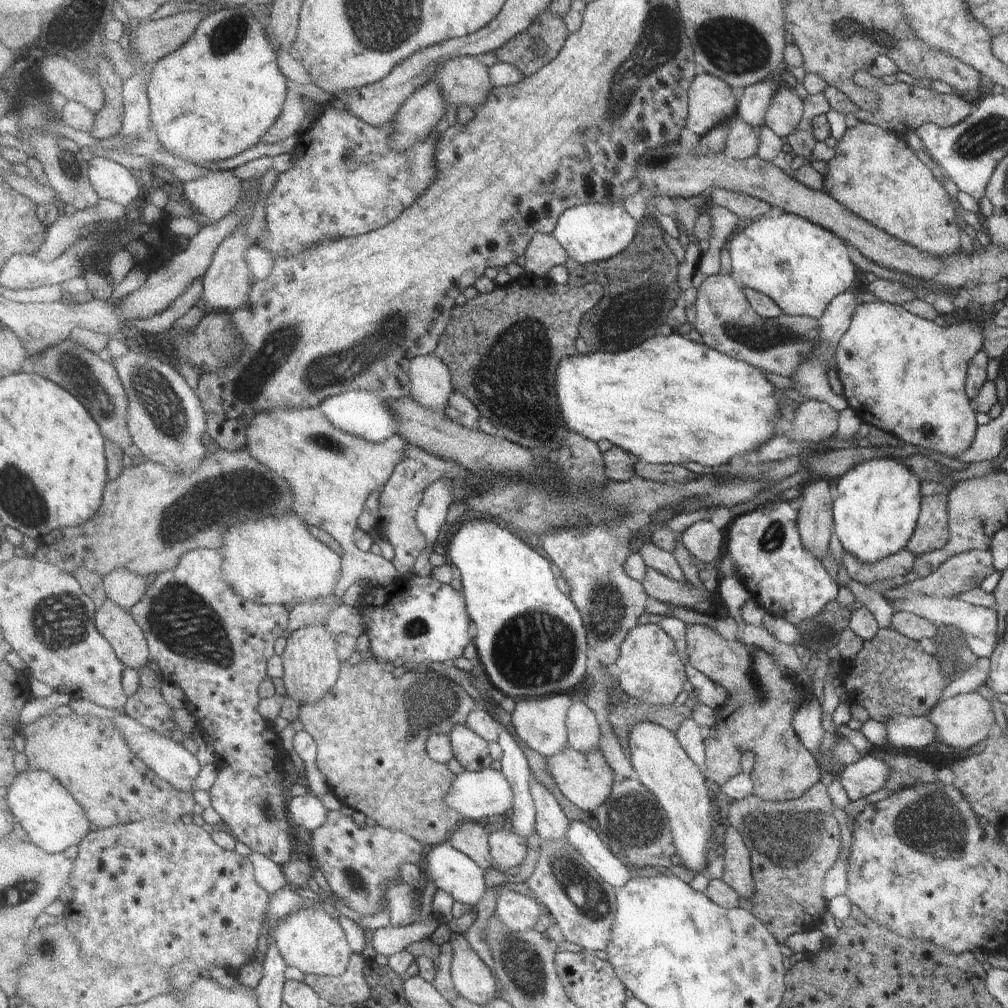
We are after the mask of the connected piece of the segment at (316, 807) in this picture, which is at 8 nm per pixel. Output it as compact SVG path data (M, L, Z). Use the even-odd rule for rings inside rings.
M309 791L299 797L289 798L288 810L293 823L303 826L310 833L325 826L330 811L317 795Z

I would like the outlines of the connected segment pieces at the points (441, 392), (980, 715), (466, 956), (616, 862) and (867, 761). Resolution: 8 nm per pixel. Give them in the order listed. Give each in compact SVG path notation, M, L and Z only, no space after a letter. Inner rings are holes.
M431 352L416 356L410 364L412 398L425 408L445 413L447 397L455 391L451 369L440 356Z
M961 693L939 702L926 715L936 728L936 742L951 746L954 750L967 750L973 744L987 738L994 730L994 712L991 703L979 693Z
M461 933L452 934L449 940L453 948L451 978L458 994L478 1005L489 1004L497 994L497 980L489 966Z
M577 819L570 821L567 839L614 889L625 887L634 878L630 868L585 822Z
M864 754L856 762L845 765L836 778L846 797L853 801L883 789L886 772L888 775L888 769L882 760Z

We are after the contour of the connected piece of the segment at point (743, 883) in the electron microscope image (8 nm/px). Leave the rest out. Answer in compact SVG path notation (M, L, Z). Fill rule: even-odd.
M733 827L725 828L723 843L719 849L724 856L721 880L738 896L748 899L755 892L750 876L750 858L741 836Z

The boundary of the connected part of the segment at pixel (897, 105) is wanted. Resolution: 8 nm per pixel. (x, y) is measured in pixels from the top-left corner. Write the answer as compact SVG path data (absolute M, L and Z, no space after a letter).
M865 70L865 72L855 72L852 76L852 81L857 84L857 86L871 90L877 94L877 98L879 98L879 108L877 112L870 113L859 109L856 105L851 105L850 100L847 100L847 97L841 93L841 91L838 91L831 85L827 85L821 92L827 104L831 109L843 116L851 112L860 123L869 123L879 128L885 128L891 132L906 133L909 130L914 131L916 128L919 128L919 125L925 123L933 123L938 127L950 127L961 122L966 116L969 116L969 113L973 109L971 105L961 99L960 96L937 93L931 87L912 86L902 83L901 81L885 84L879 77L867 74L867 70Z

